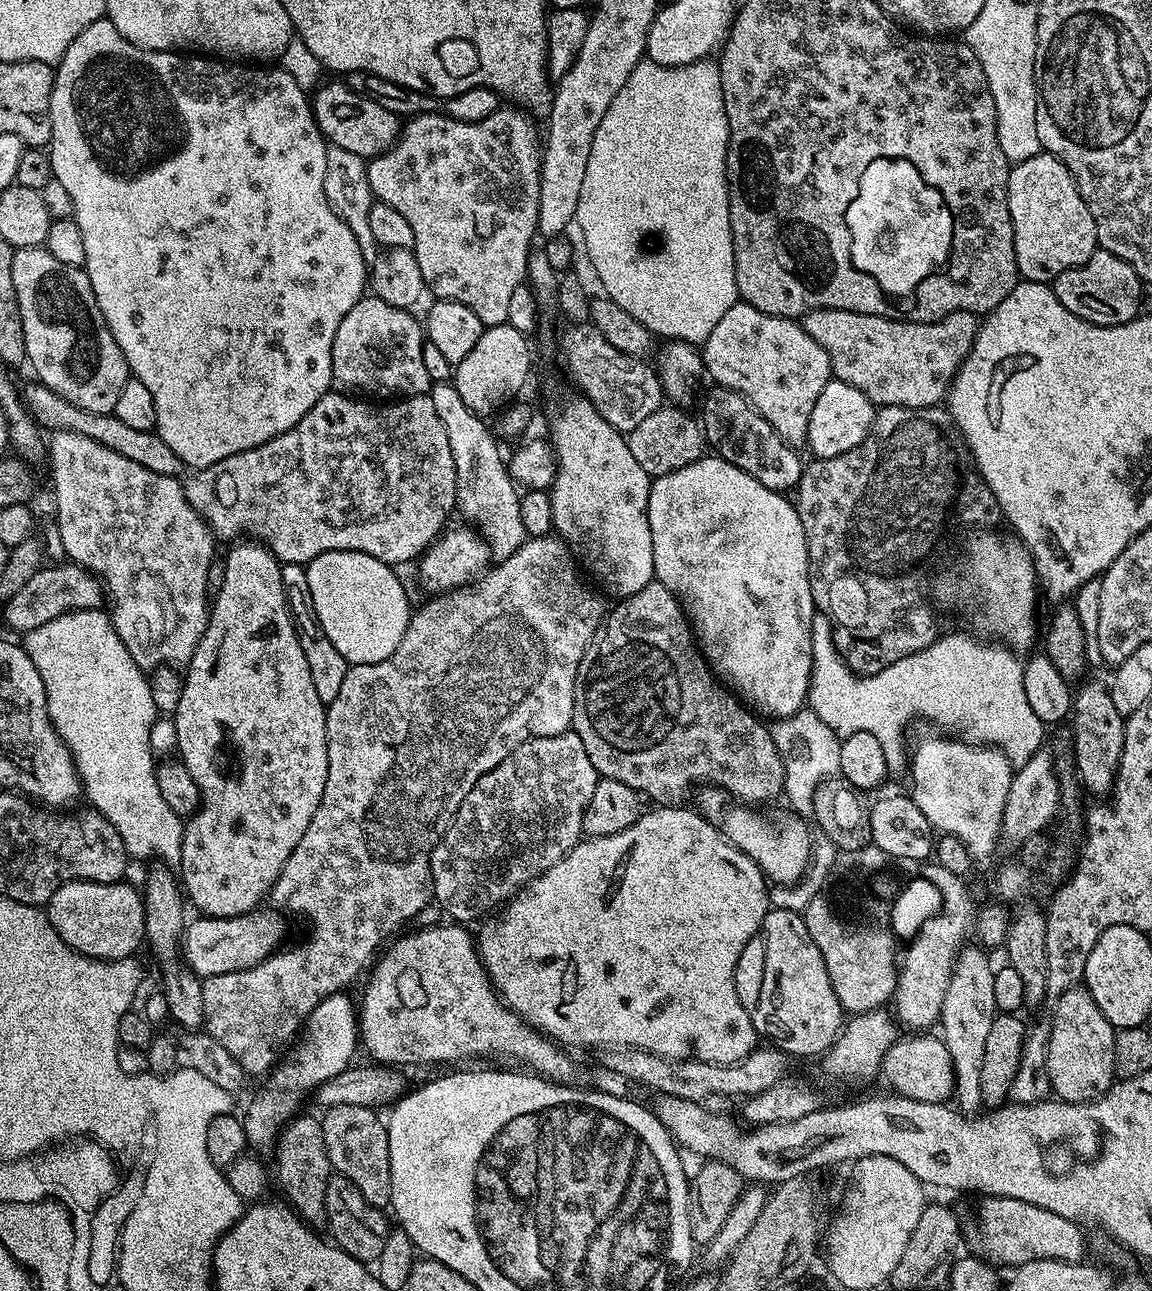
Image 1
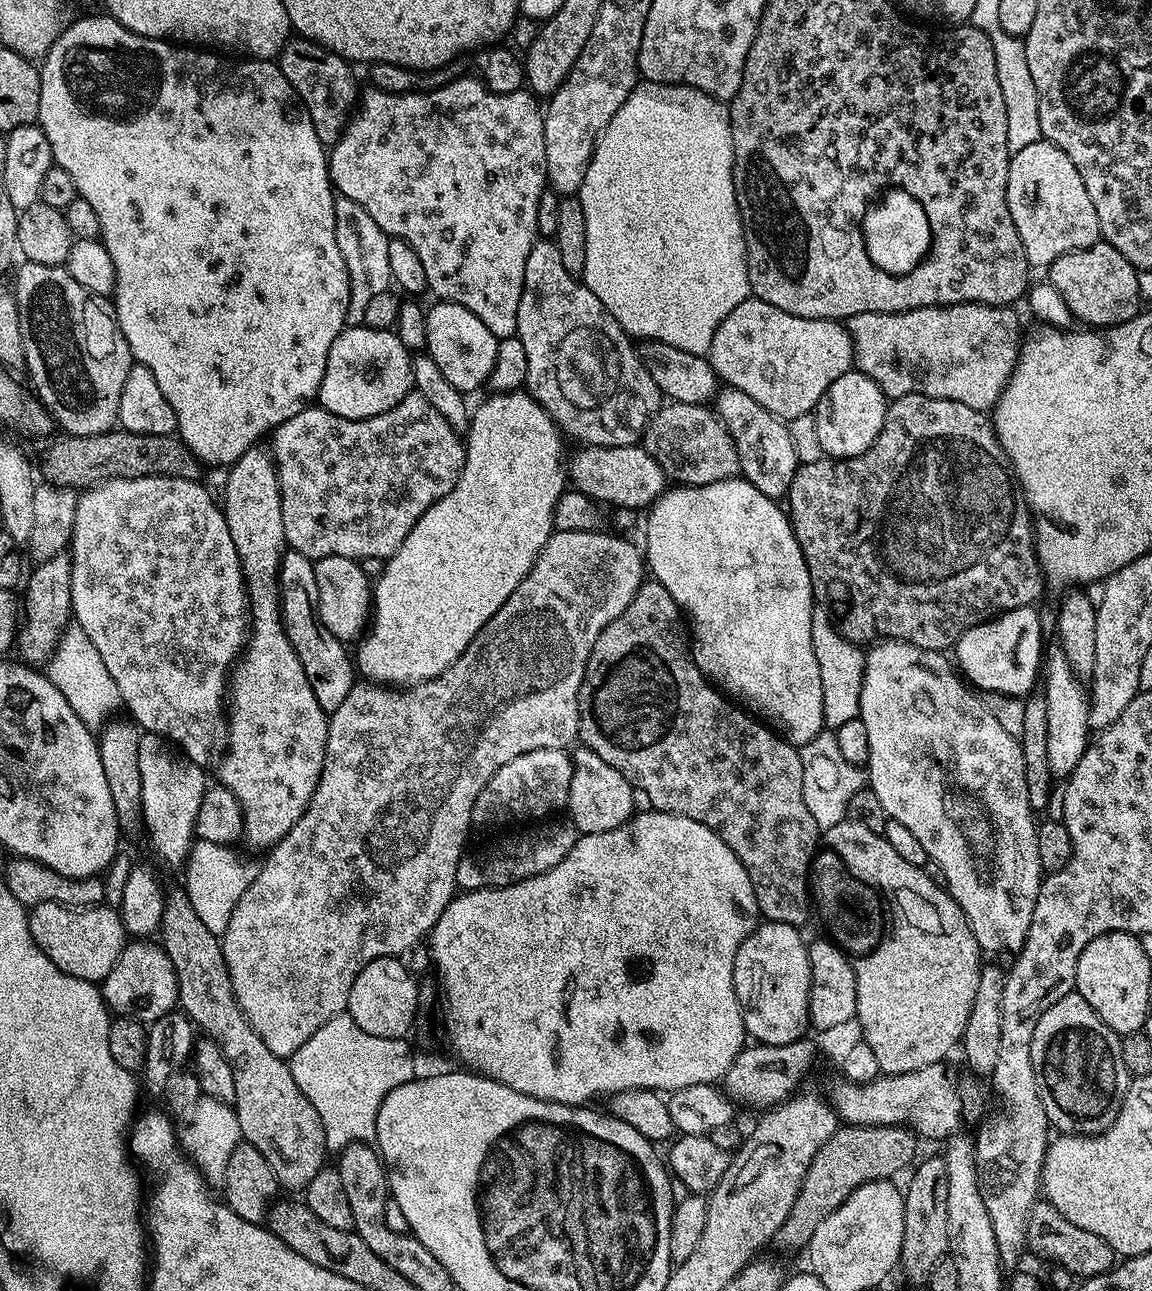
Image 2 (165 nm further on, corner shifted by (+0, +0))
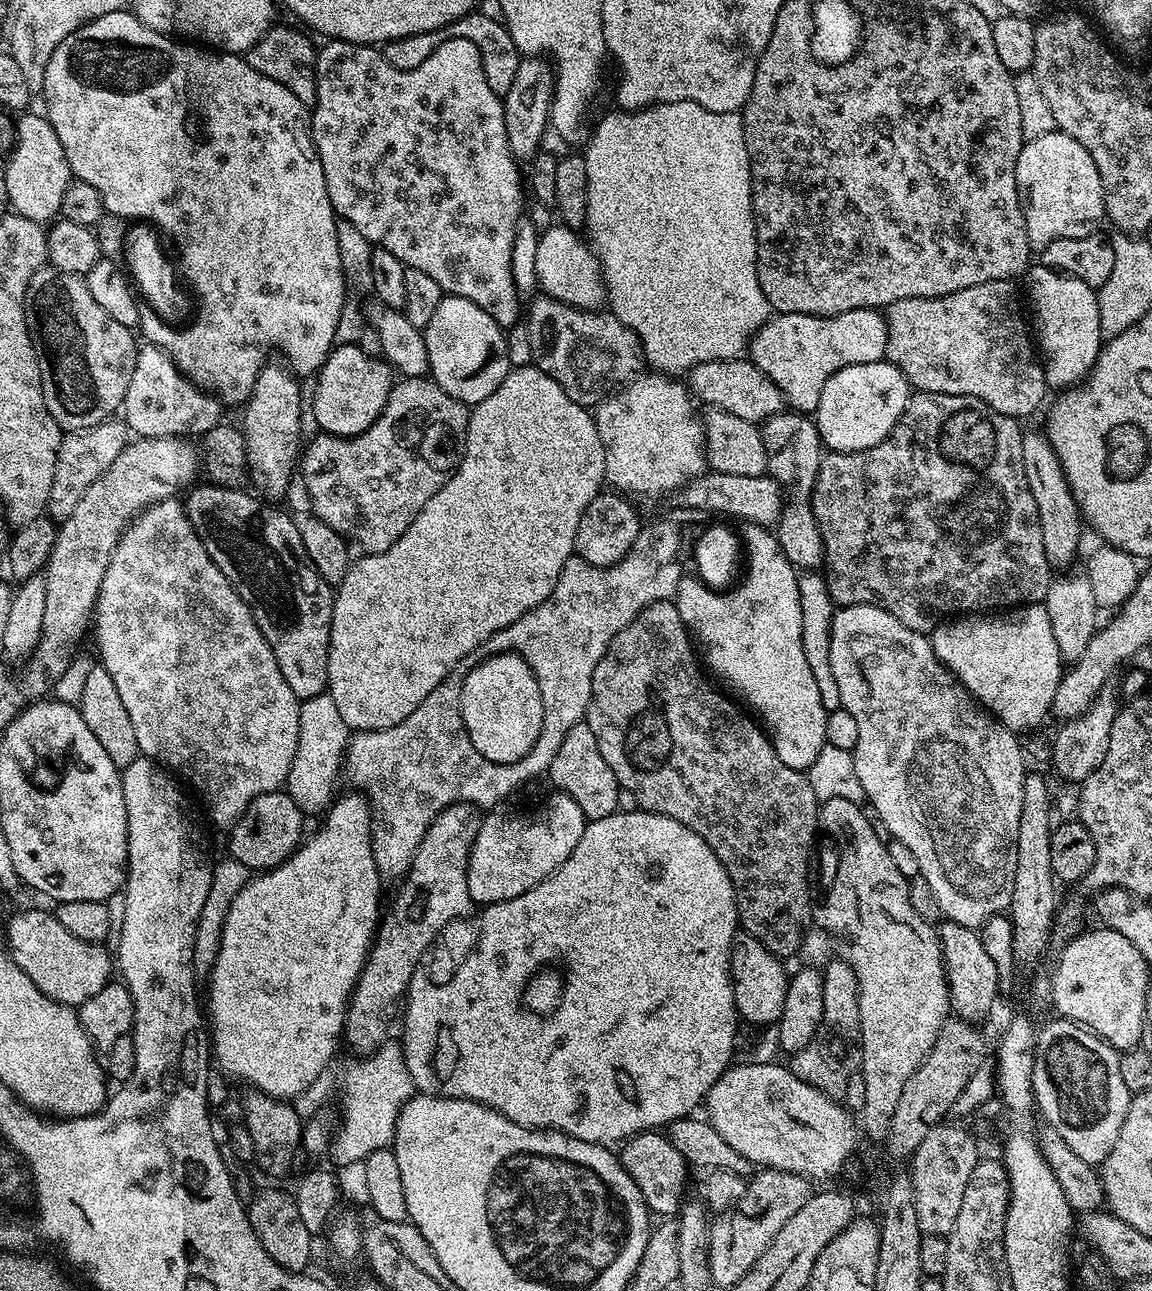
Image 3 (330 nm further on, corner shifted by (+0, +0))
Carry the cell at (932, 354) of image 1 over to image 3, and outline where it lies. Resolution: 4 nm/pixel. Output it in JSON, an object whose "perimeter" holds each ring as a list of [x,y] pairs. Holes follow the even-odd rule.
{"perimeter":[[[995,280],[994,282],[982,282],[982,286],[970,286],[966,290],[958,290],[954,294],[935,296],[934,298],[902,298],[898,302],[889,304],[886,309],[888,321],[888,350],[886,359],[889,364],[894,365],[907,378],[909,385],[916,392],[933,392],[934,394],[962,394],[970,398],[978,398],[986,402],[998,414],[1023,418],[1031,412],[1040,408],[1044,395],[1050,392],[1046,378],[1044,377],[1044,366],[1038,355],[1037,345],[1034,343],[1034,332],[1030,327],[1030,320],[1024,317],[1024,308],[1020,305],[1020,296],[1016,293],[1017,285],[1010,280]]]}

